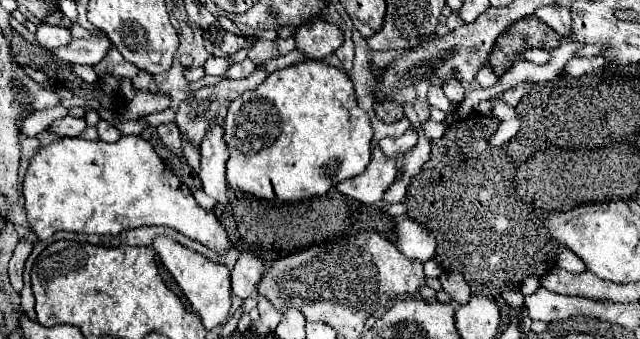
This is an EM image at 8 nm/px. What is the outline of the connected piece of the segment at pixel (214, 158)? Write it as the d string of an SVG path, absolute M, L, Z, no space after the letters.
M211 125L207 137L203 137L201 141L199 177L203 181L203 191L219 203L227 203L227 181L225 181L227 157L229 149L223 139L223 127Z

